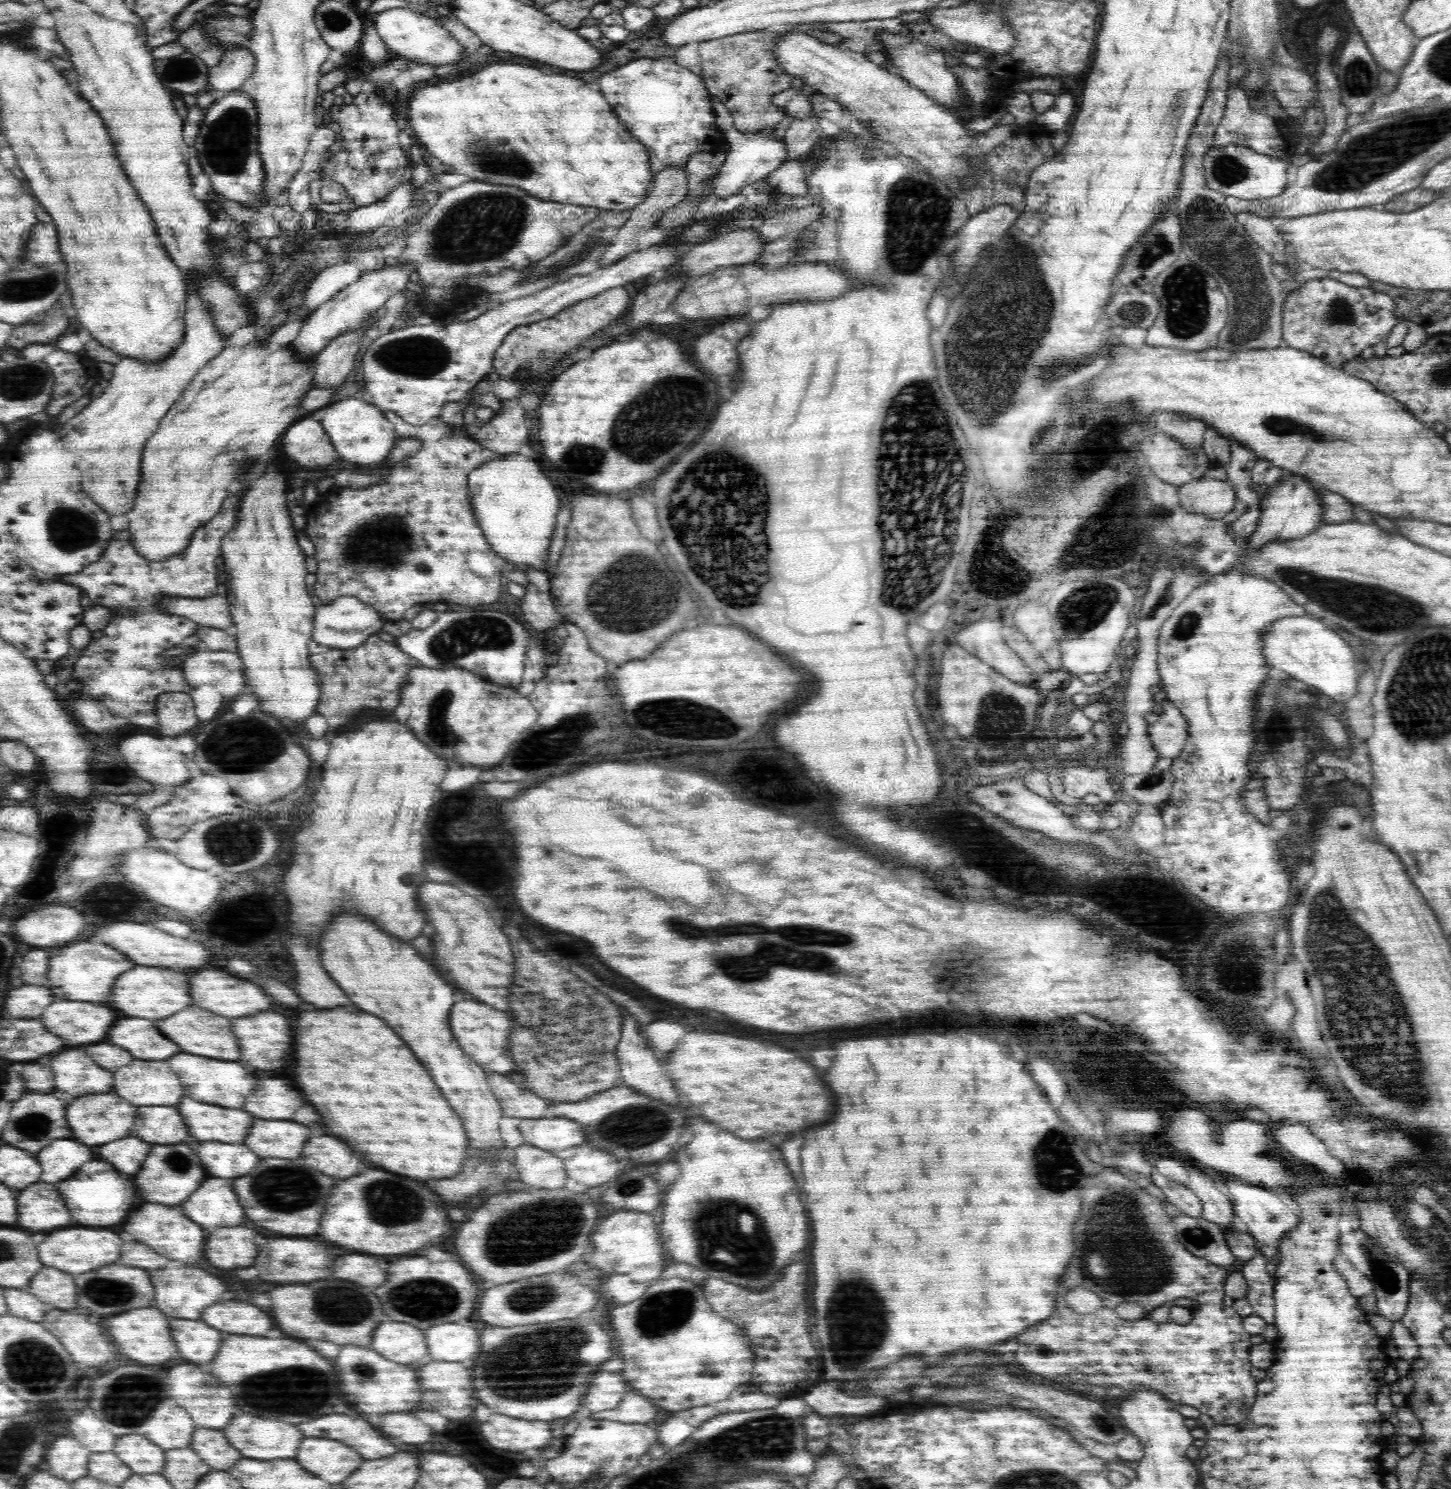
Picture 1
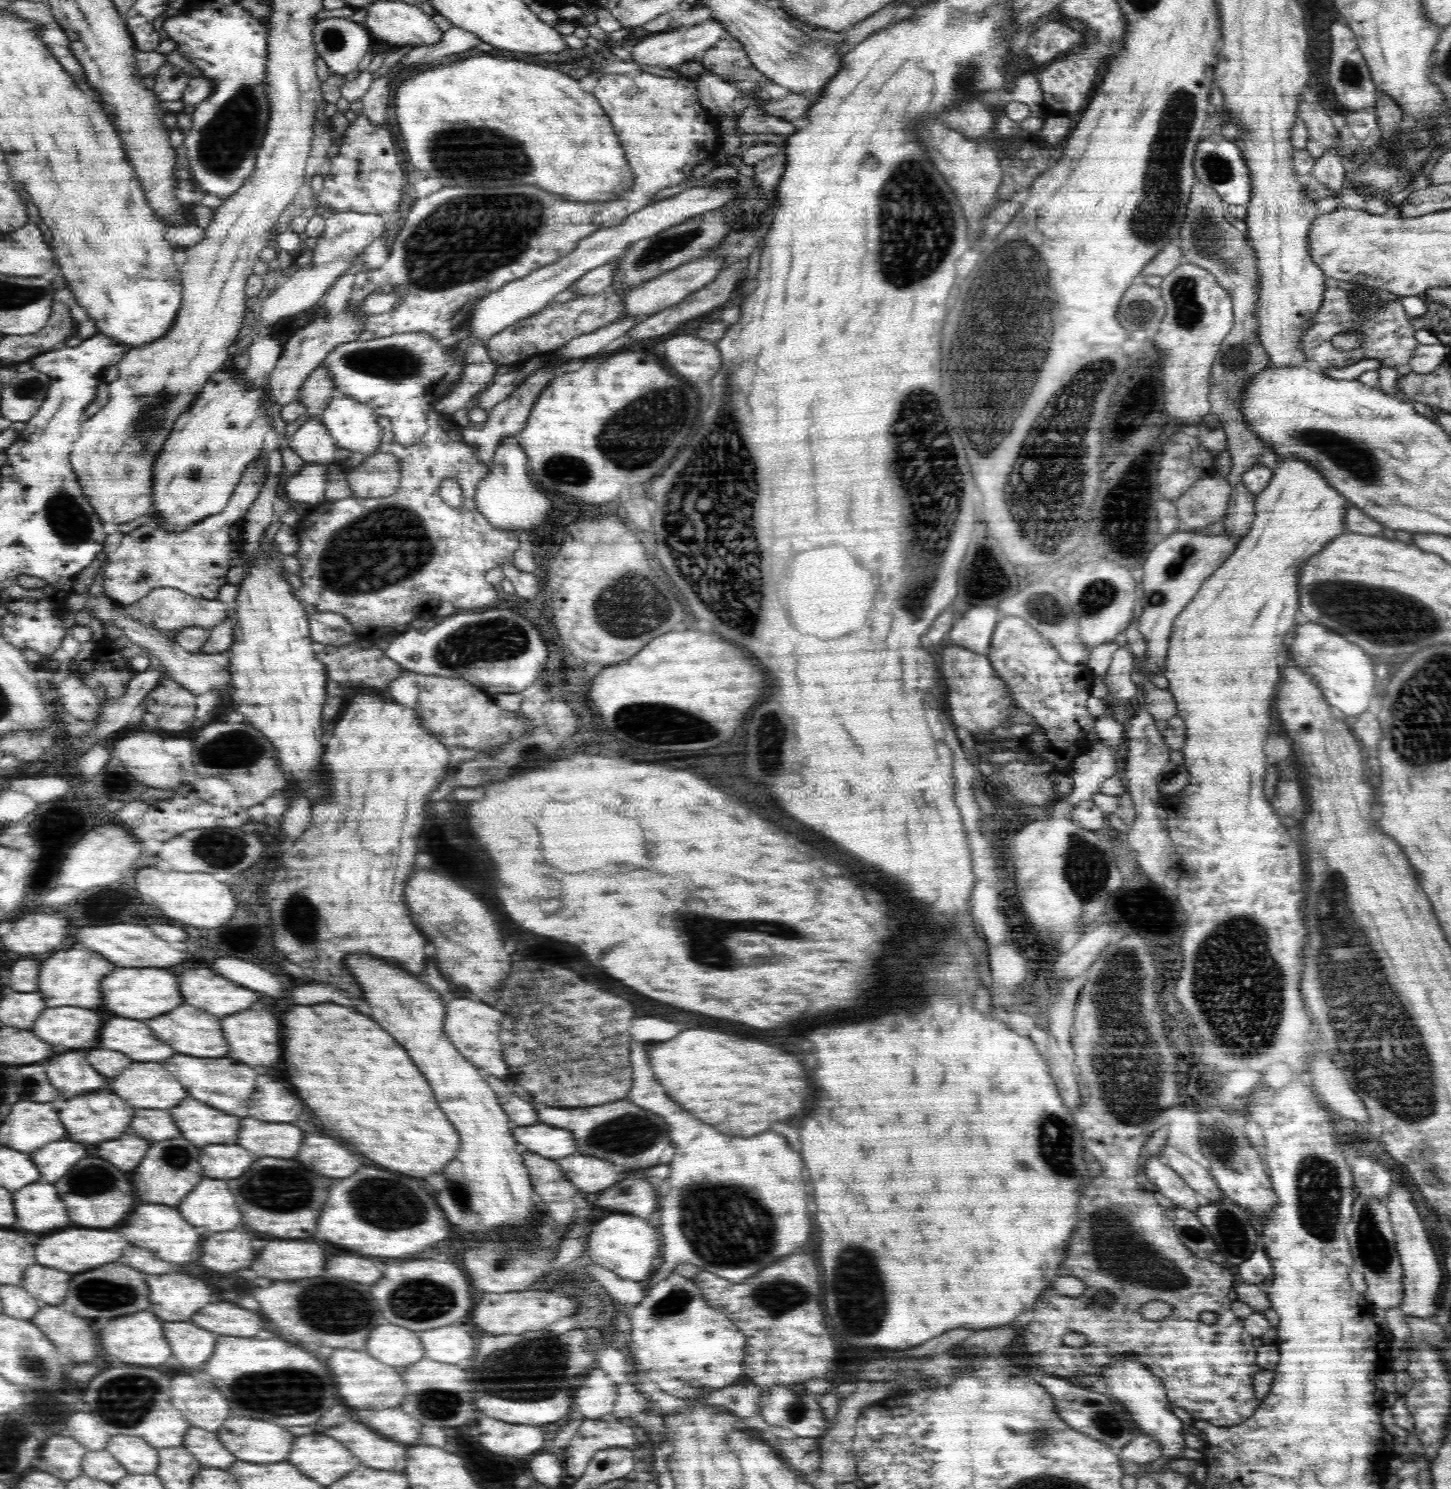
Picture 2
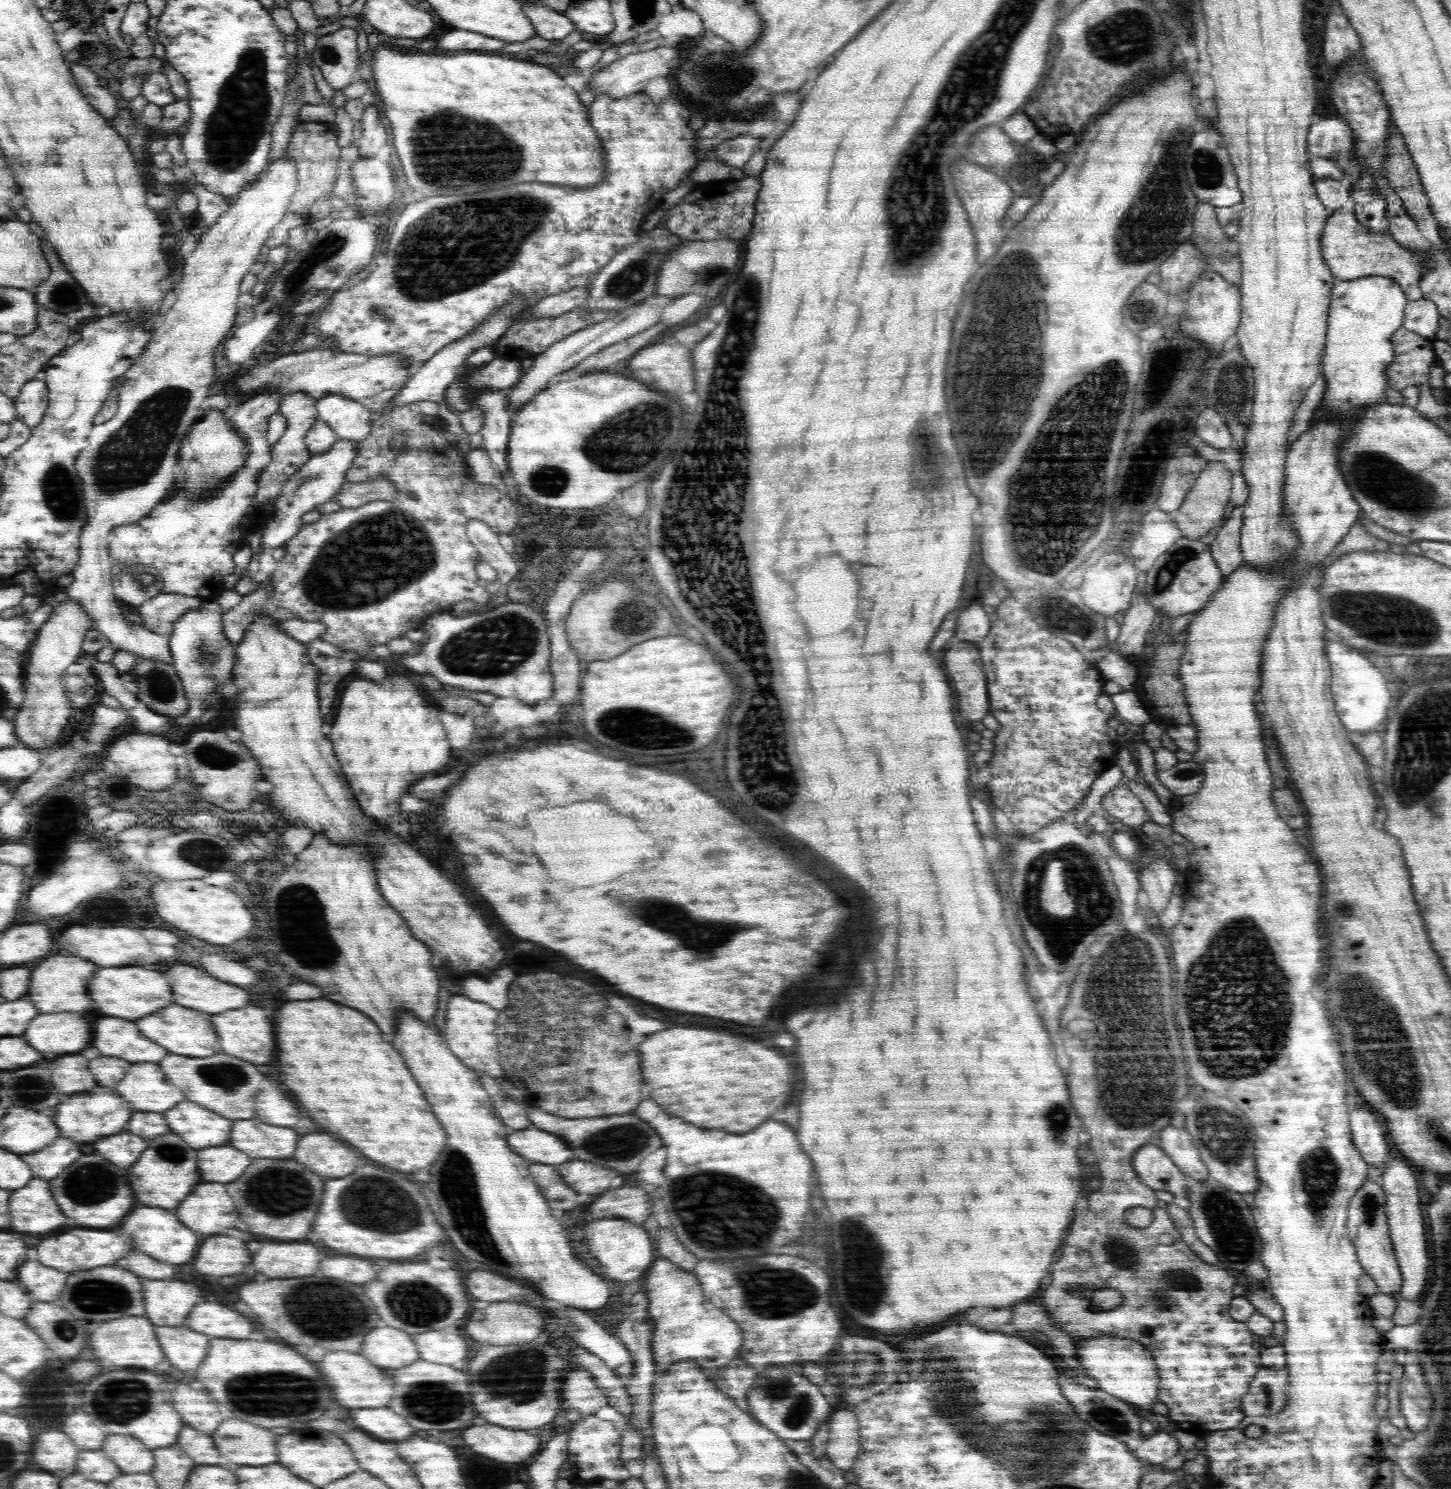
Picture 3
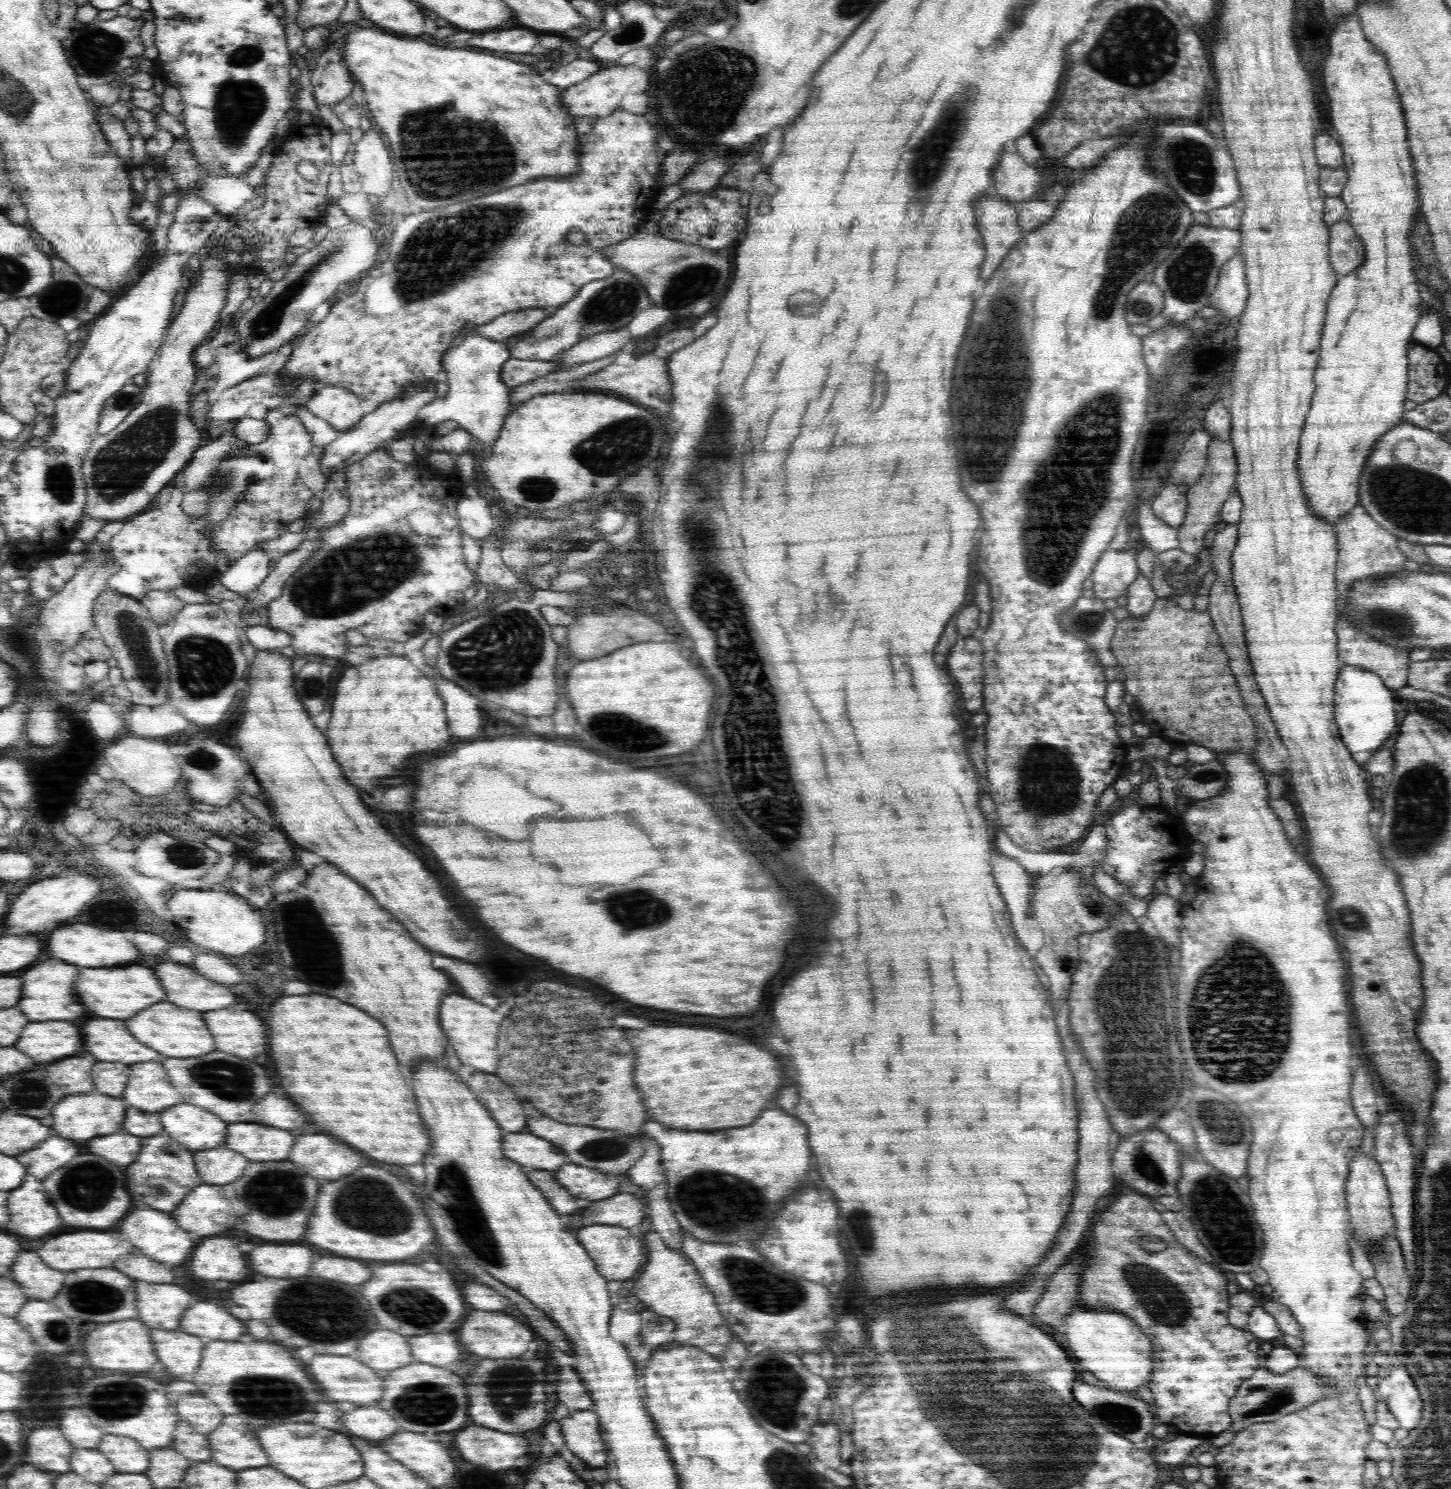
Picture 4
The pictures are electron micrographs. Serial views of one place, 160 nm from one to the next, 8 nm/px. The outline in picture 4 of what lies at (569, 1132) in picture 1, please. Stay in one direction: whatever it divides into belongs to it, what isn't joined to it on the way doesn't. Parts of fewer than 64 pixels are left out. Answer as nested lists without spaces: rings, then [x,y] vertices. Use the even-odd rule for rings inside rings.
[[[526,1131],[522,1132],[522,1134],[520,1134],[520,1132],[516,1132],[516,1134],[505,1132],[501,1146],[504,1157],[513,1162],[518,1162],[518,1164],[524,1168],[526,1168],[526,1166],[532,1166],[532,1168],[536,1168],[536,1170],[554,1170],[554,1168],[560,1168],[562,1164],[568,1164],[568,1158],[566,1158],[552,1142],[546,1138],[532,1136],[532,1134]]]

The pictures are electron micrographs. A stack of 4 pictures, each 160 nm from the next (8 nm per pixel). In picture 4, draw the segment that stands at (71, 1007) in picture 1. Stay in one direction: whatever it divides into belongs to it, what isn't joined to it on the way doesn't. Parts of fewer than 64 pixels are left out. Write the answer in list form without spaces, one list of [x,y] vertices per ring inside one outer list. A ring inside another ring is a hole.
[[[32,1022],[24,1027],[14,1045],[36,1062],[50,1062],[80,1052],[82,1034],[72,1022]]]

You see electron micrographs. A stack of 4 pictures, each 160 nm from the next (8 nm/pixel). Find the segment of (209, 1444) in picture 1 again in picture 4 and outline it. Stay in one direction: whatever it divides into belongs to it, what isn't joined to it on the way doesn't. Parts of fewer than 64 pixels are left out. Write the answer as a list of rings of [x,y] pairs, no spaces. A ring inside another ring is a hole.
[[[179,1422],[174,1434],[174,1444],[172,1444],[180,1454],[192,1460],[192,1462],[208,1462],[210,1460],[210,1450],[208,1450],[208,1440],[204,1434],[198,1434],[190,1424]]]

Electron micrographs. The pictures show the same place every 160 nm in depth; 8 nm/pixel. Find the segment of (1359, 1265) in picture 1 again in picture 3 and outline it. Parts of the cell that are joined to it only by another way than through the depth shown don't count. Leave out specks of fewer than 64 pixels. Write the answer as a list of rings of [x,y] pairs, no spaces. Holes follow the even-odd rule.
[[[1372,1180],[1364,1182],[1349,1200],[1347,1233],[1356,1249],[1364,1272],[1376,1281],[1379,1292],[1394,1296],[1402,1290],[1403,1276],[1393,1250],[1388,1218],[1385,1214],[1385,1202],[1386,1195],[1381,1184],[1372,1182]]]

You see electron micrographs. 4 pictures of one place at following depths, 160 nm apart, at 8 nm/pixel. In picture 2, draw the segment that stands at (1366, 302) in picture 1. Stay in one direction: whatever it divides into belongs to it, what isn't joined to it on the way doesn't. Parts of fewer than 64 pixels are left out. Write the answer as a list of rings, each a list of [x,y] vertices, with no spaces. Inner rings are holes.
[[[1328,287],[1324,291],[1320,310],[1310,318],[1309,330],[1302,335],[1300,345],[1308,360],[1314,360],[1320,368],[1344,368],[1360,360],[1379,360],[1380,366],[1396,368],[1410,363],[1414,350],[1418,348],[1416,330],[1409,316],[1398,301],[1378,302],[1368,308],[1355,304],[1349,291],[1339,287]],[[1358,332],[1362,335],[1362,346],[1356,350],[1338,350],[1331,342],[1336,334]]]

